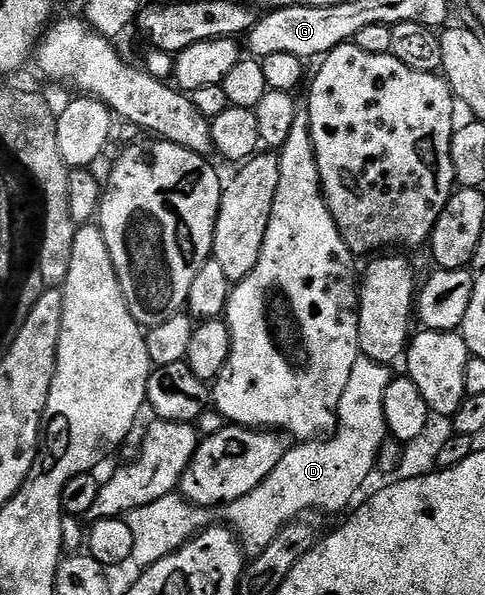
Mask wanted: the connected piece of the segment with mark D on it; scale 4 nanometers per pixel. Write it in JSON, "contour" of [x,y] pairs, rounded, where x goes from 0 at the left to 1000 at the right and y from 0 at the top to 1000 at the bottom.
{"contour":[[[751,598],[736,602],[732,618],[724,618],[724,639],[715,639],[715,652],[707,652],[707,672],[695,687],[699,714],[685,734],[676,739],[647,739],[606,748],[606,756],[604,751],[590,755],[584,773],[567,780],[567,793],[559,793],[559,800],[551,800],[551,807],[542,807],[534,820],[526,820],[493,840],[470,845],[462,859],[466,861],[462,876],[478,886],[499,919],[515,933],[528,934],[546,924],[551,914],[559,914],[559,908],[567,908],[567,901],[575,901],[575,894],[588,884],[627,866],[621,864],[627,857],[713,855],[711,859],[718,859],[730,849],[728,835],[742,827],[744,815],[759,807],[761,795],[767,790],[771,793],[779,782],[779,763],[798,743],[790,669],[812,634],[812,624],[804,617]]]}

